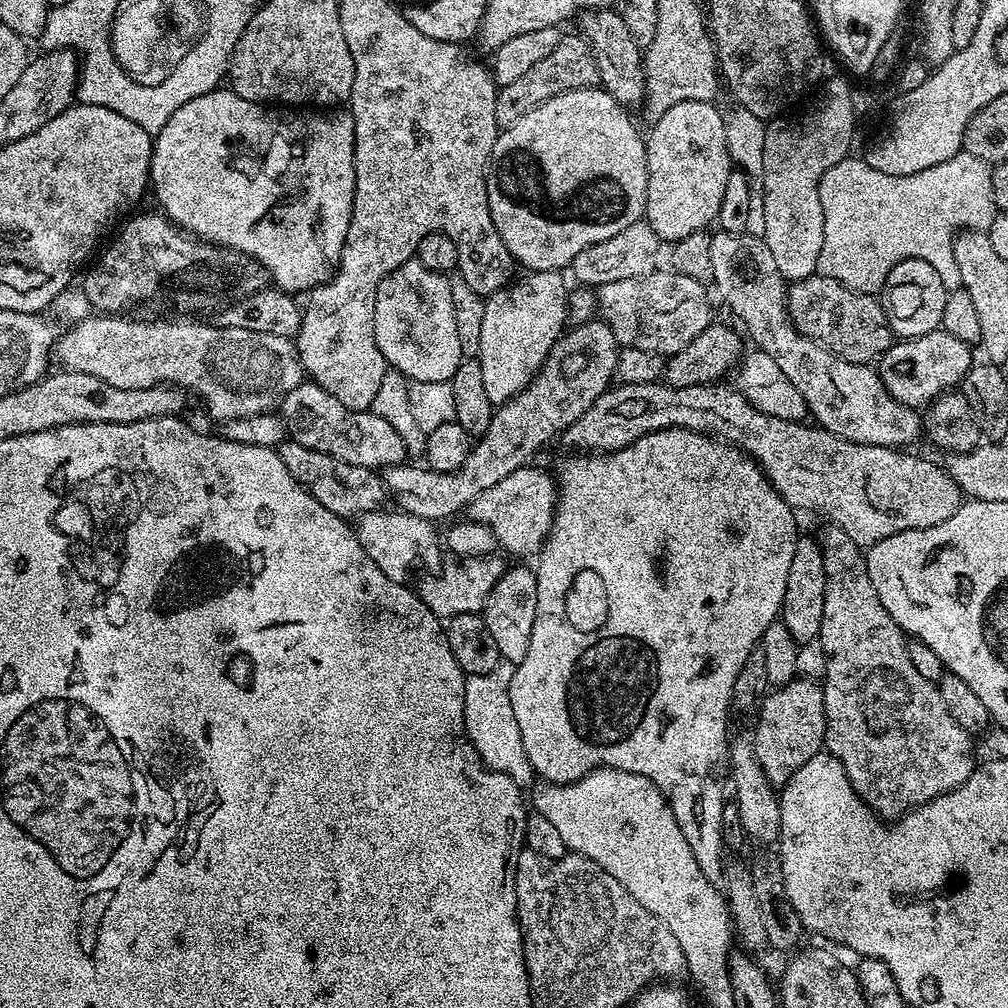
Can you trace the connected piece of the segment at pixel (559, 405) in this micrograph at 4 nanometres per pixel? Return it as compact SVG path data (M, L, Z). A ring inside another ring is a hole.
M593 320L583 325L571 327L563 336L556 340L550 354L544 359L538 374L531 383L521 390L514 398L499 405L490 418L490 426L484 435L473 443L466 462L454 472L435 472L433 468L421 466L416 462L391 464L383 469L382 479L387 492L397 509L409 512L423 520L433 522L449 521L467 509L468 504L482 494L482 490L490 490L490 486L502 482L502 478L510 478L514 470L527 468L533 463L532 455L540 449L550 438L563 435L564 431L573 425L593 405L594 402L611 387L613 383L620 345L614 338L613 331L602 320Z

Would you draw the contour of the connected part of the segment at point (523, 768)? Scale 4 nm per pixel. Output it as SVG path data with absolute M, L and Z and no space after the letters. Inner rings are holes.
M502 662L490 670L490 674L478 674L464 681L464 725L466 734L478 750L482 762L491 772L506 774L516 784L527 785L530 769L526 758L526 746L522 746L522 734L514 719L514 706L510 706L510 682L513 665Z

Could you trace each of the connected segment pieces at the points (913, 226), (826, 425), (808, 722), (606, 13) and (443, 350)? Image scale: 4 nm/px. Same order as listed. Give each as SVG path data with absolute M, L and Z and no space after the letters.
M959 151L954 158L946 158L946 162L938 162L938 166L930 166L930 170L922 170L918 174L909 176L895 176L894 174L882 174L882 170L874 170L874 166L868 164L867 159L849 158L830 166L820 183L820 197L822 198L822 218L824 219L824 237L822 238L822 254L818 254L818 272L819 275L829 276L838 282L842 282L850 290L855 292L867 292L876 294L881 291L894 266L903 260L921 260L930 262L934 270L938 270L938 278L942 278L942 286L945 290L953 292L962 287L960 283L960 274L958 272L958 262L954 260L953 240L957 235L965 230L970 232L987 232L990 222L996 217L998 211L996 199L994 198L994 186L992 185L992 168L982 158L974 158L969 152Z
M719 230L711 233L710 258L714 265L711 283L716 284L722 299L728 303L728 308L744 323L743 331L748 331L747 339L753 340L759 351L774 358L775 364L786 374L795 389L805 398L811 419L827 432L833 432L838 438L846 438L850 442L859 444L873 444L883 448L907 449L922 436L922 416L917 409L907 408L898 402L886 390L880 381L880 373L875 367L867 364L846 362L841 356L836 356L828 348L817 344L808 336L801 336L792 325L788 316L788 302L786 299L786 281L778 270L774 258L770 255L770 246L759 235L726 234Z
M797 678L786 686L772 688L760 701L756 718L756 734L751 737L754 754L768 783L779 790L824 748L826 714L823 687L817 681Z
M594 8L590 12L579 13L579 31L587 40L592 53L594 62L598 62L598 74L600 84L604 91L609 92L619 104L632 110L634 106L644 103L644 54L634 42L630 35L630 30L626 27L623 15L619 11L610 8Z
M415 258L382 278L378 294L374 298L374 342L378 342L378 350L382 350L385 365L400 372L409 381L451 381L454 370L458 370L460 361L465 359L462 346L458 343L458 326L454 326L451 279L445 273L430 270Z

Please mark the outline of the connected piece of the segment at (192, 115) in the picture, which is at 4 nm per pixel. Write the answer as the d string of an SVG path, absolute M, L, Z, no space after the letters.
M221 86L210 94L202 94L198 98L190 98L186 106L174 110L170 114L170 122L155 133L152 141L152 165L150 166L150 192L156 195L159 211L167 216L172 223L205 240L208 244L219 244L232 252L240 253L249 261L257 260L268 271L273 285L280 291L289 294L307 294L314 288L331 280L340 266L340 255L346 242L346 230L350 230L350 218L354 206L354 118L348 110L308 110L303 116L300 110L277 110L272 106L255 104L253 100L242 98L231 87Z

